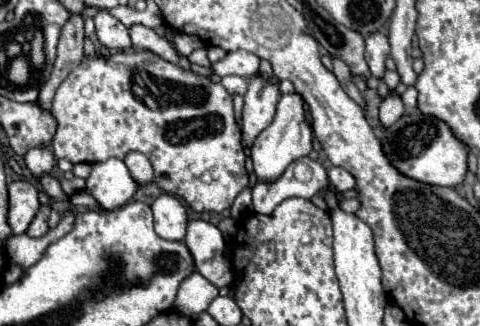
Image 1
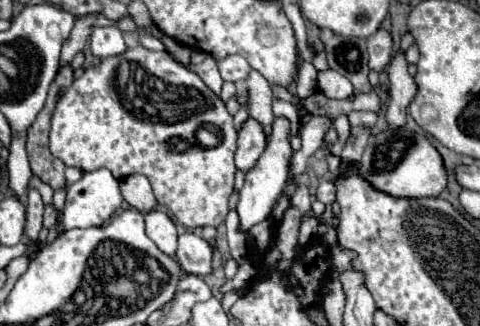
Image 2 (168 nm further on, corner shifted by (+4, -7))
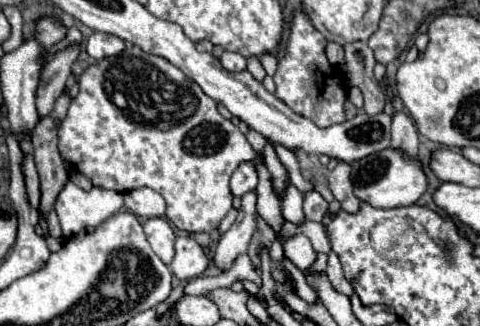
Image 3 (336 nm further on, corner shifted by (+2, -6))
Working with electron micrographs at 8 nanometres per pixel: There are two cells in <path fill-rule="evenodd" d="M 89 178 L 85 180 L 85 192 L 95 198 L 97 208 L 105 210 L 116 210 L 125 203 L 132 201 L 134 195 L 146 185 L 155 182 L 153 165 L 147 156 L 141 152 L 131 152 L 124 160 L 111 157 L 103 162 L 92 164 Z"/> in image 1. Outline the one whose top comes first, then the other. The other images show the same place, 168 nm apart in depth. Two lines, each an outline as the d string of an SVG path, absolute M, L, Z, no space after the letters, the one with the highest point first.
M131 152L127 154L124 162L129 173L131 173L131 178L133 178L135 183L140 185L141 188L155 182L153 165L147 156L144 156L141 152Z
M111 157L103 162L92 164L89 178L85 180L85 192L95 198L97 208L116 210L132 201L141 189L131 178L124 160Z

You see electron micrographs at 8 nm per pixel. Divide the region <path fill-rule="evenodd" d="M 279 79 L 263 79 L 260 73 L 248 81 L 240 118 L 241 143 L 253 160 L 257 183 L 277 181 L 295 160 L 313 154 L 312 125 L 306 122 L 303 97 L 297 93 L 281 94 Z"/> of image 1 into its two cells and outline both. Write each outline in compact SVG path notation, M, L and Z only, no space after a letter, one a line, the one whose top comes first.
M260 73L248 81L239 125L243 149L249 151L259 134L273 121L277 102L282 95L279 82L275 77L263 79Z
M297 93L281 95L273 121L259 134L253 147L248 151L248 155L253 160L253 172L257 177L257 183L277 181L295 160L313 154L312 135L314 132L312 125L305 121L306 112L303 109L303 103L303 97Z

